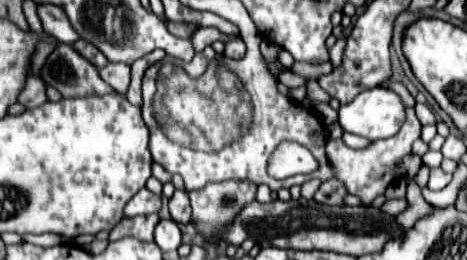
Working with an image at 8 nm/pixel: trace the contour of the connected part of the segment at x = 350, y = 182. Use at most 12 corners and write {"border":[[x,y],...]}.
{"border":[[405,108],[401,130],[353,150],[329,140],[329,164],[363,206],[395,182],[397,164],[421,138]]}

